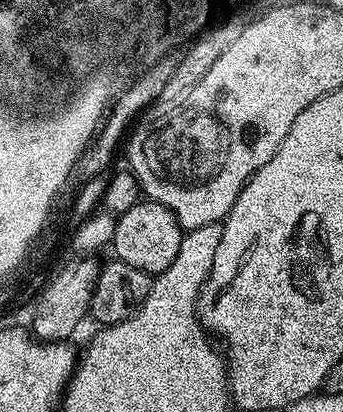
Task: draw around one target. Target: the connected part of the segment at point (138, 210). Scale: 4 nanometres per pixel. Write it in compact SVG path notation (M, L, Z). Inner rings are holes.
M147 198L141 199L130 210L116 217L114 236L110 248L115 259L126 262L126 266L134 266L134 270L142 270L153 278L160 275L178 258L178 246L182 242L184 232L176 215L166 206Z

